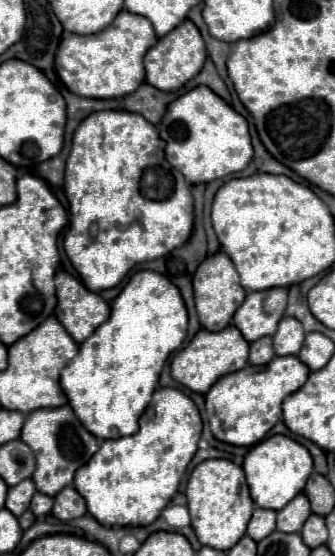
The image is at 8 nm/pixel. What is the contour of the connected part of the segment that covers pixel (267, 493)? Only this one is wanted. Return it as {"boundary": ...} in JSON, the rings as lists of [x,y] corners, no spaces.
{"boundary":[[[272,435],[254,445],[244,457],[244,473],[250,487],[250,497],[256,507],[280,511],[296,495],[304,491],[304,485],[312,473],[312,457],[308,449],[284,435]]]}

